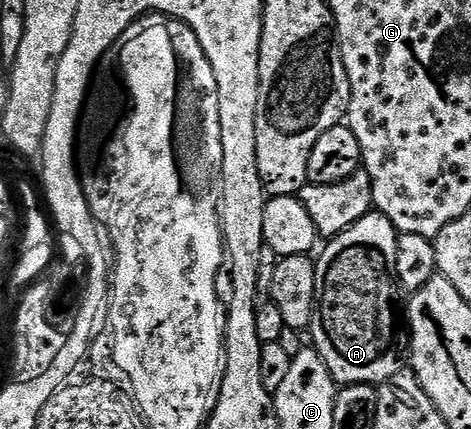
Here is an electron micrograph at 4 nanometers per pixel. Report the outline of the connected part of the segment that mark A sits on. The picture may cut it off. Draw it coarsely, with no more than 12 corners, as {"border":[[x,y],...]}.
{"border":[[398,232],[323,244],[311,346],[337,384],[384,383],[406,339]]}

